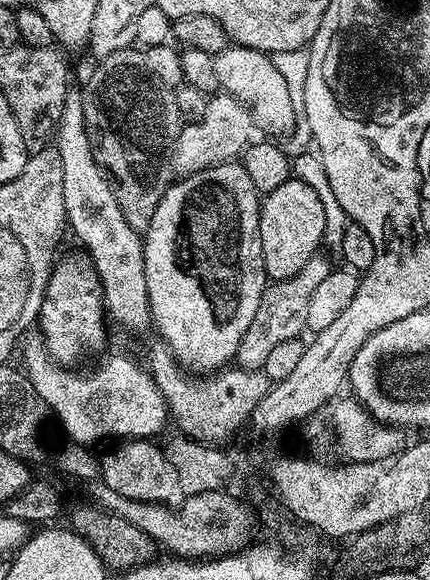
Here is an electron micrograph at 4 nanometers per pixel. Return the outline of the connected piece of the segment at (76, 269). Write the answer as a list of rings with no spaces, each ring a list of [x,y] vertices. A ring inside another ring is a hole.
[[[88,254],[69,255],[60,261],[54,262],[52,271],[49,272],[47,289],[43,297],[41,314],[39,316],[40,338],[45,344],[46,351],[49,352],[50,359],[54,363],[62,365],[77,365],[84,355],[93,355],[96,351],[101,351],[105,347],[105,342],[109,339],[109,331],[105,328],[107,324],[107,312],[105,309],[105,294],[101,288],[101,279],[97,276],[97,271],[93,267],[93,260]]]

